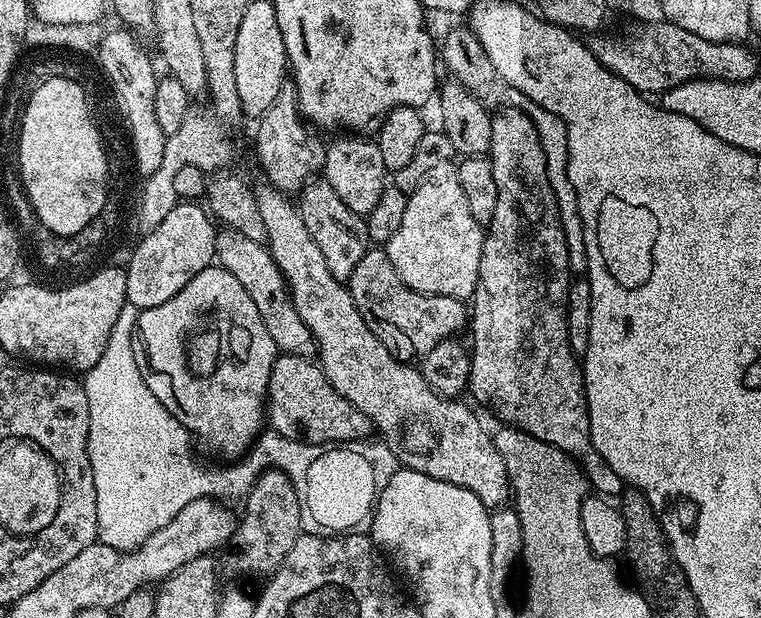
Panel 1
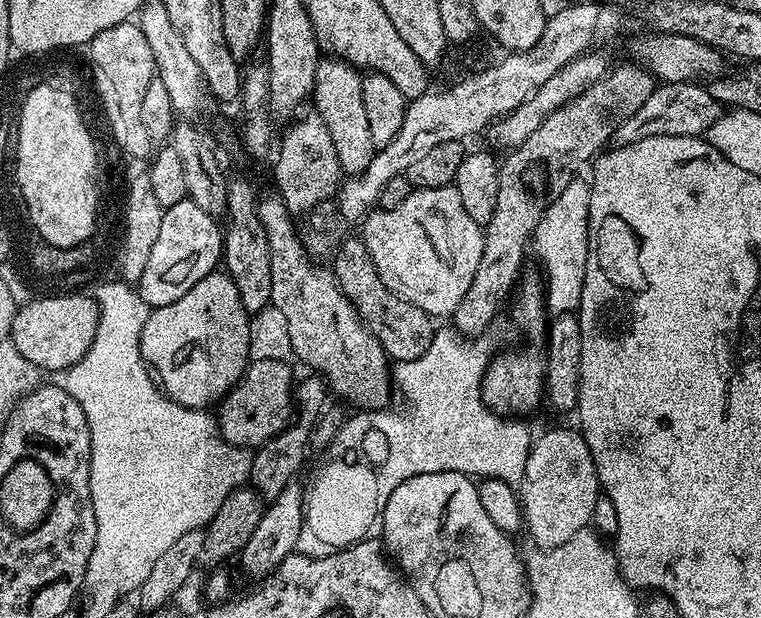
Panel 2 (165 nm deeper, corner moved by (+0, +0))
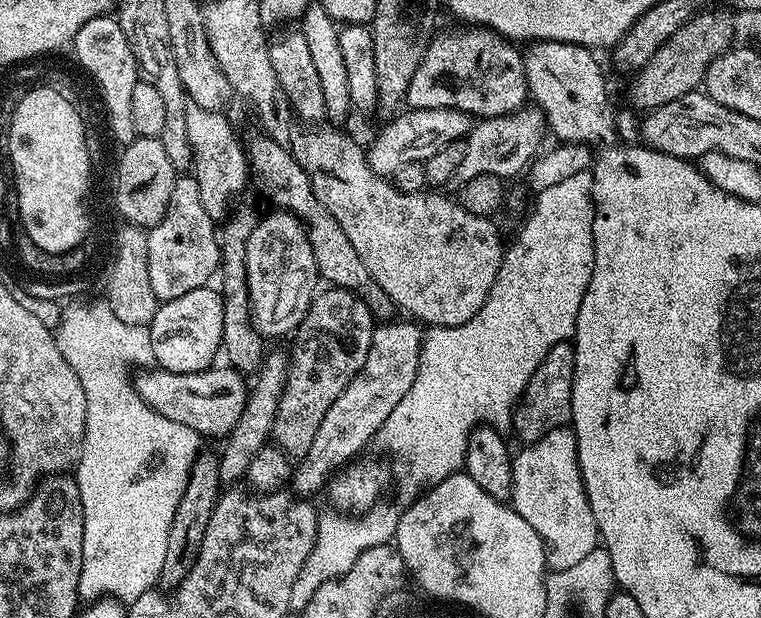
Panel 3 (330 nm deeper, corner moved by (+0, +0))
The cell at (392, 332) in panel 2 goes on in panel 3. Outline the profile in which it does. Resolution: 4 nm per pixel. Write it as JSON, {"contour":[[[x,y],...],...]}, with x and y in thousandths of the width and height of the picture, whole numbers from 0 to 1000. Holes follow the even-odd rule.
{"contour":[[[356,218],[336,220],[331,235],[325,235],[323,244],[329,254],[329,278],[342,296],[347,317],[359,324],[361,335],[377,340],[386,350],[393,350],[399,367],[405,372],[405,390],[410,400],[410,416],[420,439],[422,455],[430,456],[439,466],[457,466],[461,472],[469,472],[481,489],[481,495],[489,503],[490,513],[499,521],[510,521],[522,510],[523,500],[515,485],[491,456],[491,450],[481,437],[476,417],[470,417],[470,405],[465,405],[460,385],[455,385],[455,372],[444,366],[444,353],[434,346],[413,320],[410,288],[397,275],[397,269],[385,256],[382,244],[375,235],[357,225]]]}

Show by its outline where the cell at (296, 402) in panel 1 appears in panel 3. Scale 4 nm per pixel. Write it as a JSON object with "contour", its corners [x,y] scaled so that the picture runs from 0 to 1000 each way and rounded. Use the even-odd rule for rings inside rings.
{"contour":[[[209,592],[189,599],[177,610],[179,636],[197,659],[223,676],[250,689],[264,709],[298,707],[315,676],[326,649],[329,621],[317,604],[304,592],[280,592],[264,602],[221,602]]]}

